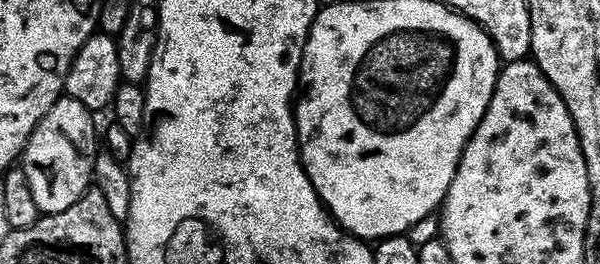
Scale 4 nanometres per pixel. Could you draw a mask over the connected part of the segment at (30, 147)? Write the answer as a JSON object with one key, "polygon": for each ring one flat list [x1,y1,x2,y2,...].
{"polygon":[[61,95,52,104,50,111,42,115,42,119,29,135,22,154,22,168,26,171,26,180,30,182,34,203,38,203,41,214,66,211,66,207,70,207,70,203,77,201,93,184,92,168,98,146,96,146,96,125,92,122,92,117,94,117,93,110,82,107,78,99]]}

